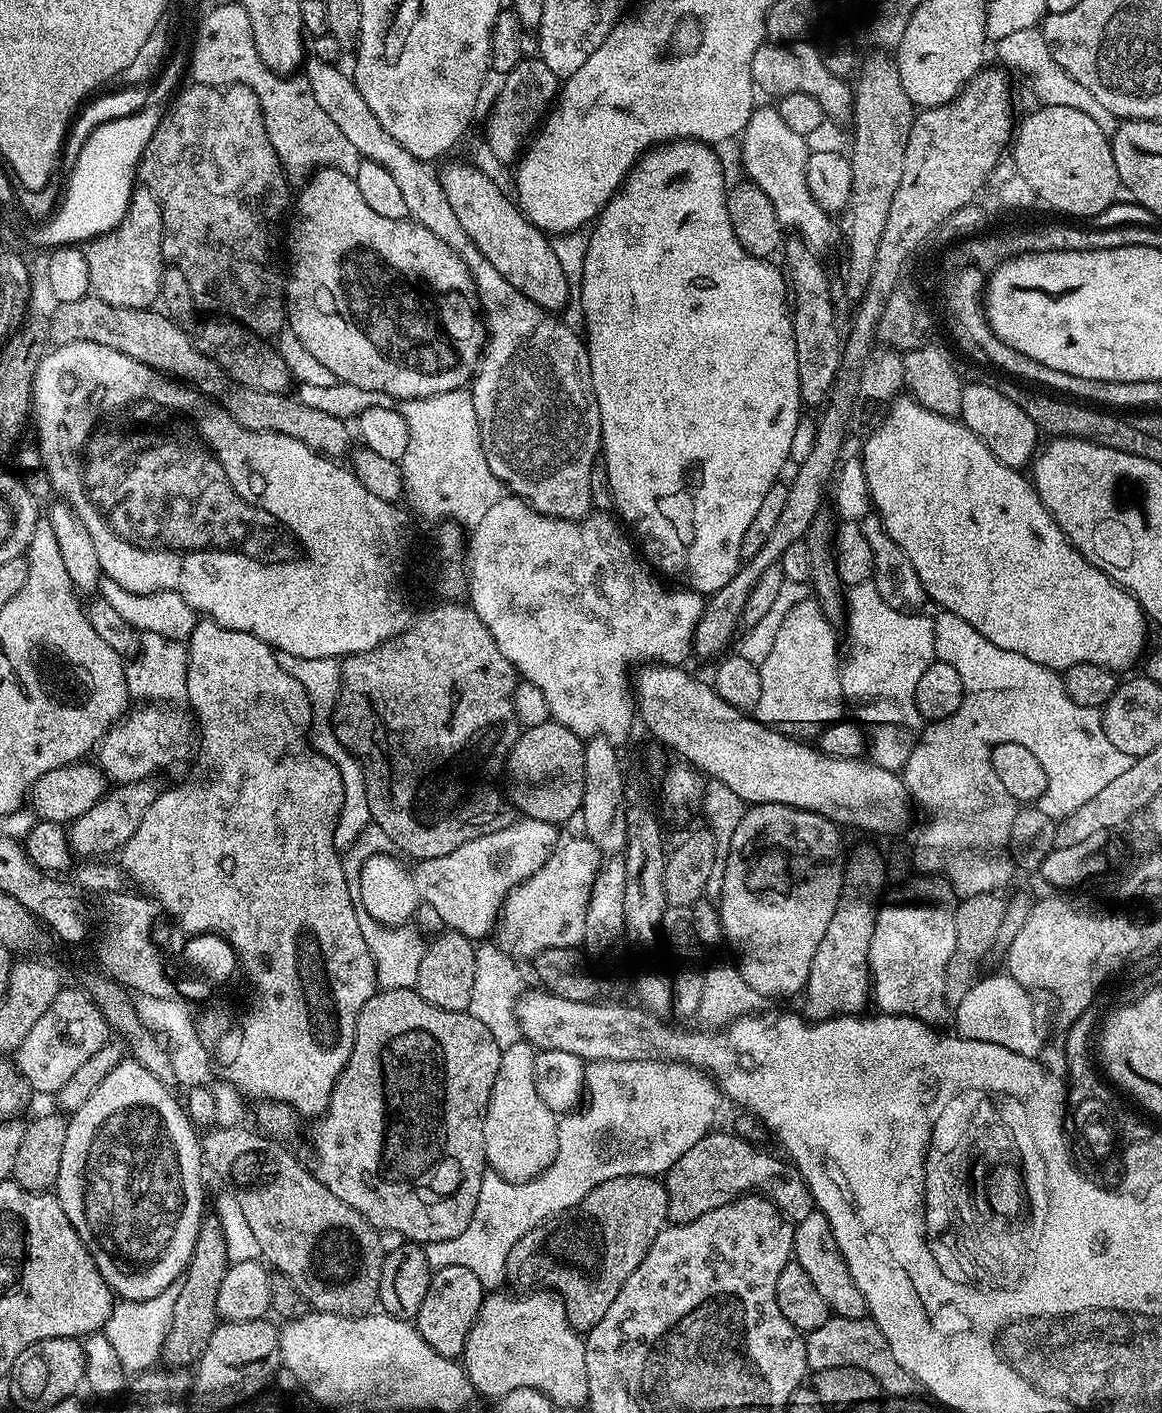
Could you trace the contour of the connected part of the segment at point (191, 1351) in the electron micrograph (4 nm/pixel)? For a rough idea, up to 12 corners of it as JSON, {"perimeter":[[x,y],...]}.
{"perimeter":[[215,1214],[200,1219],[162,1360],[195,1365],[218,1323],[229,1263]]}

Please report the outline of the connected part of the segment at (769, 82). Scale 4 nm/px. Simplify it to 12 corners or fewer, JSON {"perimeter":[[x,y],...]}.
{"perimeter":[[815,43],[761,44],[752,80],[773,98],[810,94],[825,117],[852,111],[854,88]]}

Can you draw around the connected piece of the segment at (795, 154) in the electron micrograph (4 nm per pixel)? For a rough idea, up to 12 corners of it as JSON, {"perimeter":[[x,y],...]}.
{"perimeter":[[775,107],[746,122],[744,172],[817,254],[833,217],[806,186],[809,141]]}

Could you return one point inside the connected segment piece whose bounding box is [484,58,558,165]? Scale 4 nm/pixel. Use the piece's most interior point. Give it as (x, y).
(528, 91)

